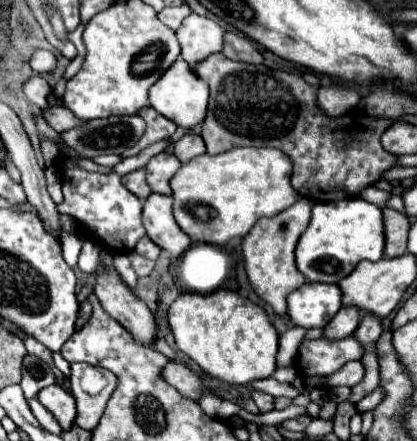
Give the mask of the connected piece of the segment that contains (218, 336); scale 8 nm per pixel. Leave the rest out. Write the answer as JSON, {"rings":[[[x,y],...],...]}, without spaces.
{"rings":[[[216,290],[206,296],[180,294],[168,310],[168,322],[176,346],[212,378],[238,386],[258,378],[270,378],[276,370],[278,332],[262,306],[238,298],[234,292]]]}

